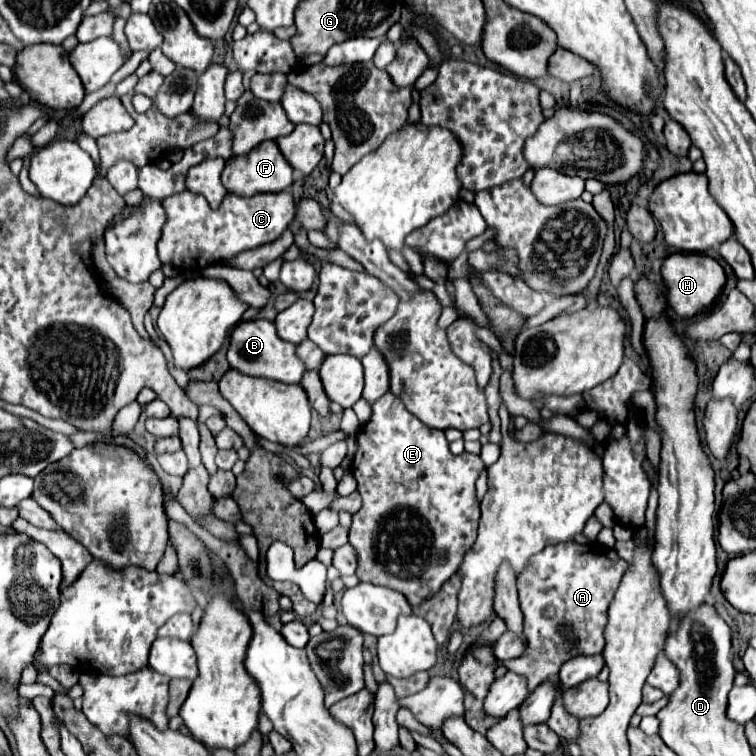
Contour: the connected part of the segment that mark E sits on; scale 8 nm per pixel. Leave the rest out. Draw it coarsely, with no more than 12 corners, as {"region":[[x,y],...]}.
{"region":[[386,393],[358,431],[360,581],[420,605],[474,543],[478,455]]}

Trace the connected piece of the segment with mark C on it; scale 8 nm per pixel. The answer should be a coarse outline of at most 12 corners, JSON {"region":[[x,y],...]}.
{"region":[[188,189],[164,199],[158,257],[198,271],[266,245],[294,219],[290,193]]}

